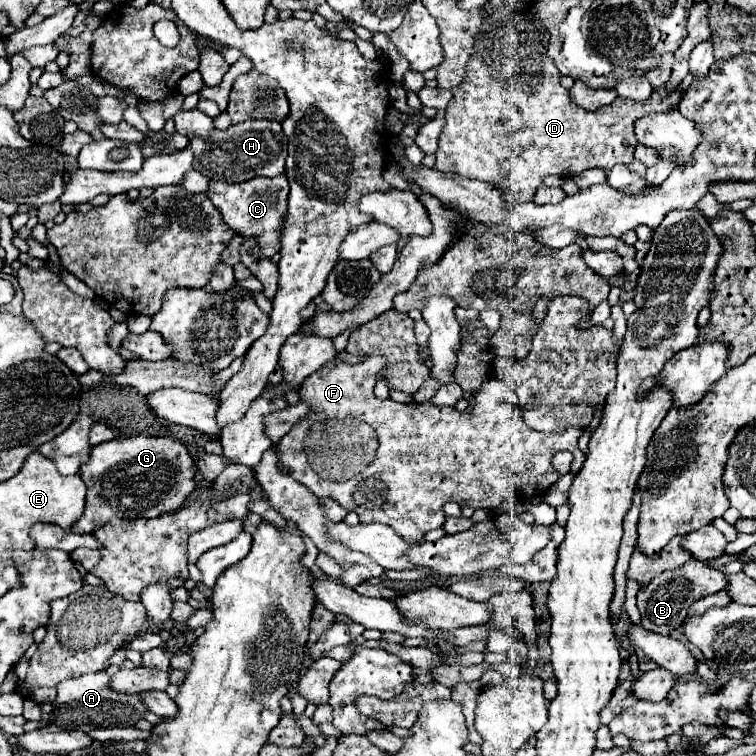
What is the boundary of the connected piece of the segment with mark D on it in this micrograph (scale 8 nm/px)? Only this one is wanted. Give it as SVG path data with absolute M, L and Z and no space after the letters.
M504 9L502 15L498 11L492 13L492 17L484 21L484 29L476 35L472 51L468 73L462 85L452 89L454 97L446 107L446 125L442 129L444 141L438 141L438 151L434 153L436 169L484 181L500 189L508 201L532 201L536 189L548 175L572 177L594 167L612 169L616 163L632 163L634 147L638 145L634 137L634 121L644 115L674 111L682 99L680 85L676 85L676 91L672 93L668 91L668 85L662 85L644 103L618 97L598 111L584 111L572 101L568 89L560 85L562 75L548 57L548 31L540 29L530 13L512 13L508 9Z

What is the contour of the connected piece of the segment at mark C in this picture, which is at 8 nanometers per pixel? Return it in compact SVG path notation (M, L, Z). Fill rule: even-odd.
M286 175L280 177L256 177L244 183L224 183L212 181L212 189L208 189L208 197L222 213L224 223L234 229L242 237L252 237L264 257L272 257L280 251L280 221L286 215L286 201L288 201L288 181Z

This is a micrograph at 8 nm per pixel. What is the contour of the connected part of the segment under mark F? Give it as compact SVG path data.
M370 355L366 361L358 363L358 365L348 365L342 361L328 361L328 365L324 365L322 369L318 369L316 373L312 373L308 379L304 379L302 387L298 389L302 395L302 401L306 401L310 405L310 415L300 421L300 425L296 425L296 429L292 429L292 433L288 433L286 437L282 437L276 443L276 455L278 455L278 469L286 475L290 475L292 479L300 481L304 487L308 487L318 499L322 497L330 497L334 499L338 505L342 505L346 511L354 511L358 513L362 523L386 523L390 525L396 533L400 533L404 539L408 541L422 541L424 535L432 529L438 529L444 525L444 511L442 505L446 501L456 501L456 503L468 503L470 507L478 509L494 509L504 501L514 501L518 497L526 497L530 493L544 493L552 483L556 483L558 473L552 467L552 457L556 453L556 449L568 449L574 453L574 471L580 471L582 461L584 461L584 453L578 449L578 439L584 433L582 429L566 429L564 433L540 433L530 429L520 413L520 405L518 405L518 397L516 393L512 393L512 389L508 389L508 385L502 379L488 379L478 391L476 391L476 399L474 399L474 409L468 411L456 411L454 407L436 407L436 405L428 405L428 403L396 403L390 399L378 399L374 395L374 385L380 377L380 371L384 371L388 367L388 359L384 355Z

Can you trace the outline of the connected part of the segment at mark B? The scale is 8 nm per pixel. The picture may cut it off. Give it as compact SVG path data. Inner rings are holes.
M696 559L686 561L678 569L664 571L664 573L660 573L658 577L654 577L652 581L648 581L646 585L642 585L638 589L638 595L636 595L638 603L636 605L638 605L640 615L642 615L642 625L648 631L656 631L656 633L668 635L670 631L674 631L674 629L678 629L682 625L682 621L686 617L686 609L694 601L724 589L724 585L726 585L724 573L720 573L720 571L716 571L716 569L712 569L706 563L696 561Z

